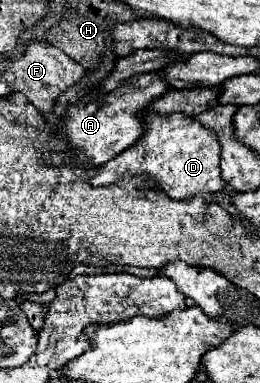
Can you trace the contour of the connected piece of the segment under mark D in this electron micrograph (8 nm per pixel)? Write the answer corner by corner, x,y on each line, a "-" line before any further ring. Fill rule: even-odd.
149,112
141,116
141,122
143,136
125,152
99,166
97,174
91,178
93,186
109,186
123,178
143,176
147,178
149,186
155,186
169,198
177,200
225,190
225,182
221,180
219,172
219,142
213,132
207,132
201,124
185,114
159,116

